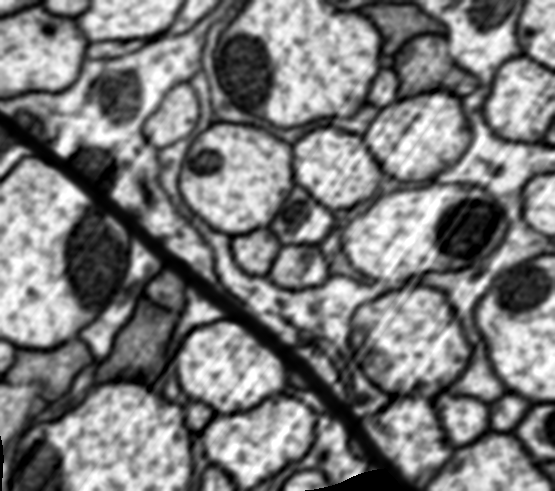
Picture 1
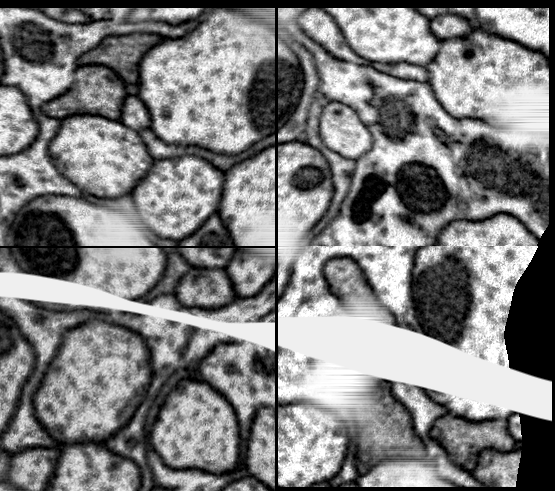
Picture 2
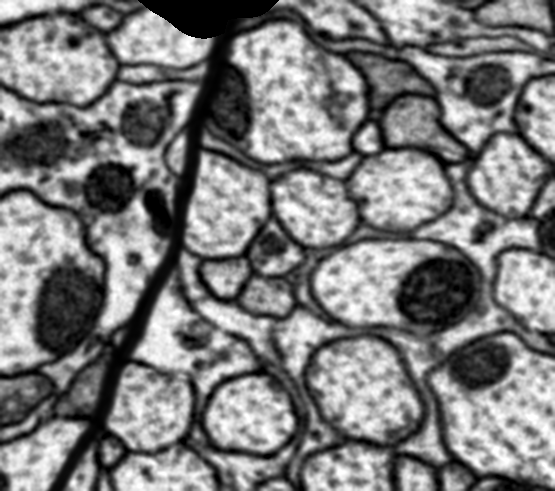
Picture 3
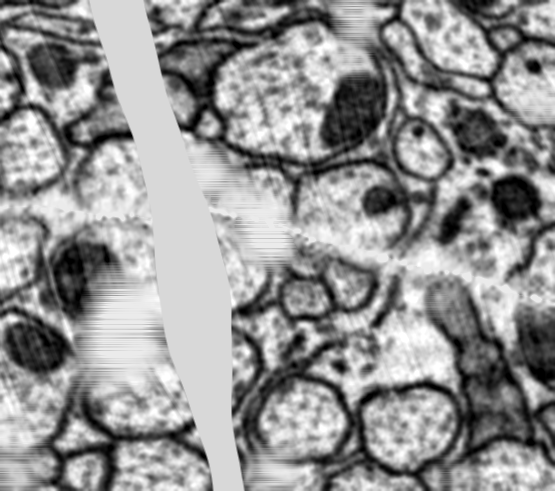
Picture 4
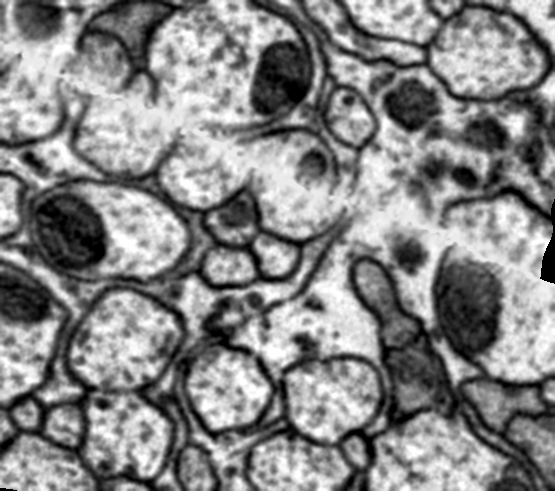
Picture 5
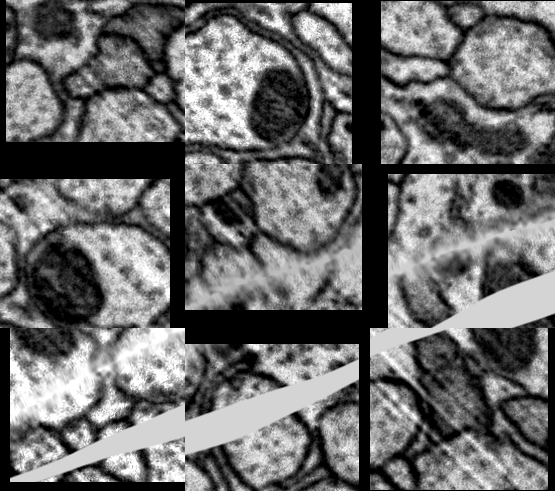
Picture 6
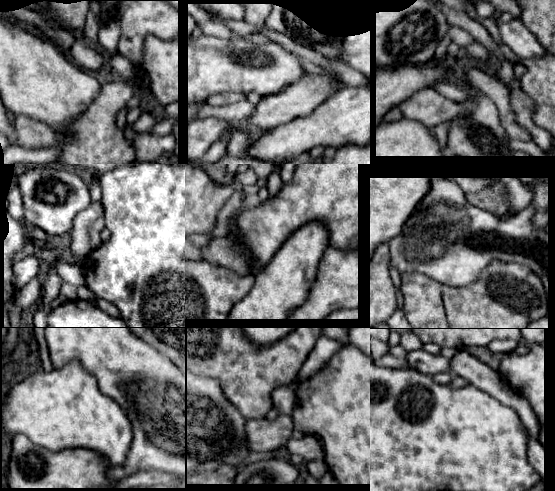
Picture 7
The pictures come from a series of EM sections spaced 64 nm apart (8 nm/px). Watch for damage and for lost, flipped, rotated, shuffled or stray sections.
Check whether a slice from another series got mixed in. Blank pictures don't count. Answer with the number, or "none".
7

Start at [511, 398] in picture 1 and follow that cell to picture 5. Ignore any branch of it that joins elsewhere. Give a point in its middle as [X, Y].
[28, 416]

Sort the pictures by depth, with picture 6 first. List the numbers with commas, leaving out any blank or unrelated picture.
6, 5, 4, 3, 2, 1

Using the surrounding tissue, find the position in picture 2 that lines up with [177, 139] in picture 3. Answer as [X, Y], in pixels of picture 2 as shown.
[360, 127]

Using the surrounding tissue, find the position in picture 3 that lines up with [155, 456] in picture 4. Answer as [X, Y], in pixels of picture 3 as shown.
[359, 462]

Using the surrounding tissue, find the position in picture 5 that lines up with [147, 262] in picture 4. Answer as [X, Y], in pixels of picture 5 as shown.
[131, 213]

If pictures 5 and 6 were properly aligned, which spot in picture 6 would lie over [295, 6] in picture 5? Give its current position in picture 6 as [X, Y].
[288, 27]

